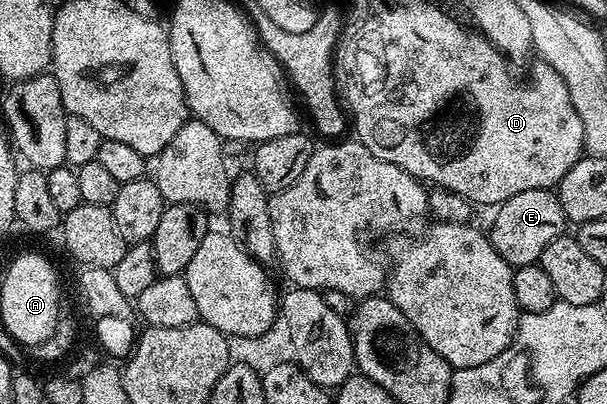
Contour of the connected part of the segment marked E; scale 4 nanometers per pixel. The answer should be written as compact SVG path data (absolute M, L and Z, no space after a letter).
M531 190L518 192L495 207L496 215L492 218L492 231L487 231L487 238L493 248L512 267L535 266L539 263L546 244L565 233L566 219L562 212L559 197L552 190Z

